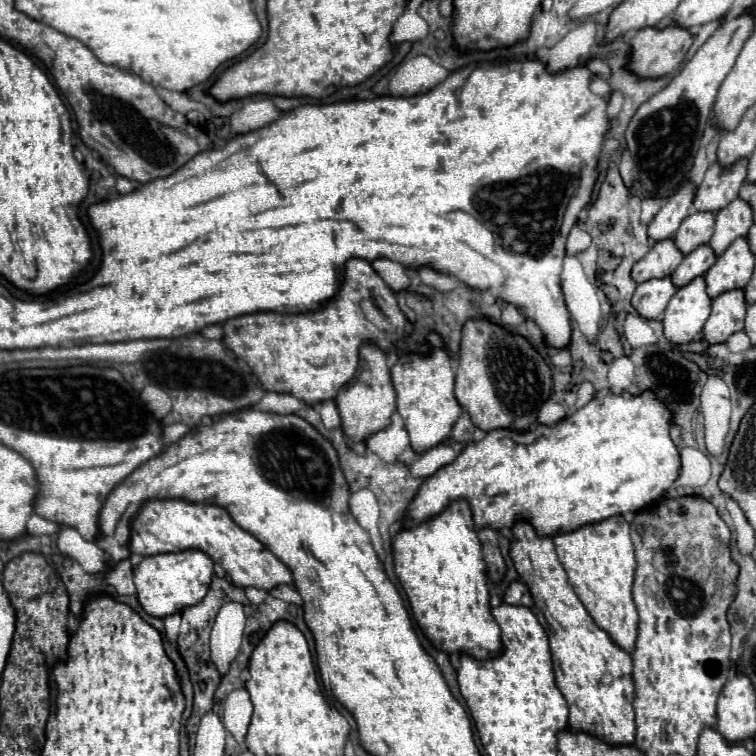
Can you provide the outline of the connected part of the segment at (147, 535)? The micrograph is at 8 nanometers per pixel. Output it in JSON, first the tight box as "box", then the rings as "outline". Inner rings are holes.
{"box":[130,499,292,591],"outline":[[[150,499],[130,521],[130,543],[132,553],[138,555],[158,555],[184,549],[202,549],[216,563],[220,563],[230,575],[232,583],[238,587],[256,587],[270,591],[276,585],[292,585],[290,569],[272,555],[254,535],[238,527],[230,513],[212,503],[190,503],[184,499]]]}

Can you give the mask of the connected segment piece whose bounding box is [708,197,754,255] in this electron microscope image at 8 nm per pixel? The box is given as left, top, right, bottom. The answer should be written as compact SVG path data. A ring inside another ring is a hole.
M736 197L728 207L716 213L716 229L708 245L716 251L716 255L720 255L736 237L748 235L752 223L752 207L748 207L744 199Z

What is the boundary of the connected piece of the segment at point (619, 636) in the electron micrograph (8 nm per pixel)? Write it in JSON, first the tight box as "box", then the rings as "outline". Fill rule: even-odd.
{"box":[552,515,638,653],"outline":[[[614,515],[600,523],[590,523],[570,533],[560,533],[552,541],[558,559],[566,569],[568,583],[572,585],[596,625],[604,629],[616,645],[632,653],[638,635],[638,613],[632,601],[636,561],[628,521],[622,515]]]}

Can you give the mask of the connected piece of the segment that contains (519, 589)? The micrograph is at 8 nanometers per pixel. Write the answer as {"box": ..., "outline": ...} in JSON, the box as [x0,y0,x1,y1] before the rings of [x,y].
{"box":[504,581,532,607],"outline":[[[512,581],[504,593],[504,601],[510,605],[524,605],[524,607],[532,607],[532,597],[528,587],[522,581]]]}

